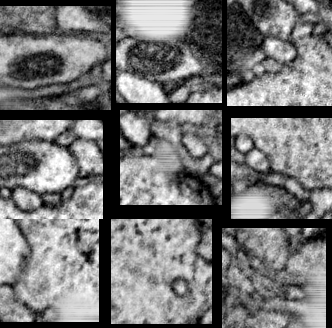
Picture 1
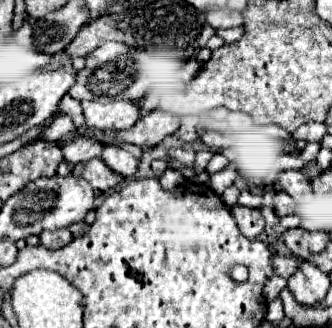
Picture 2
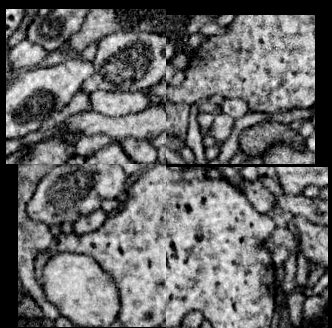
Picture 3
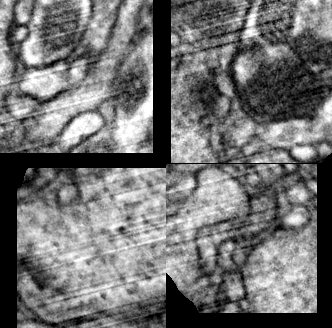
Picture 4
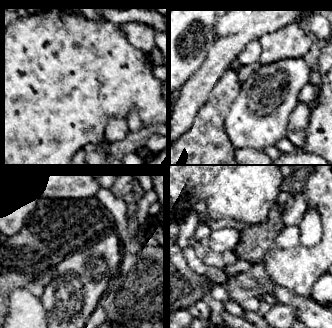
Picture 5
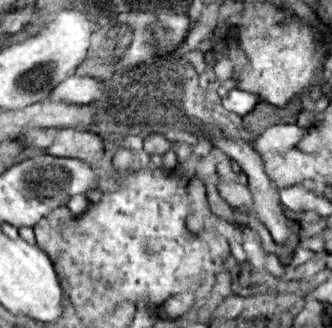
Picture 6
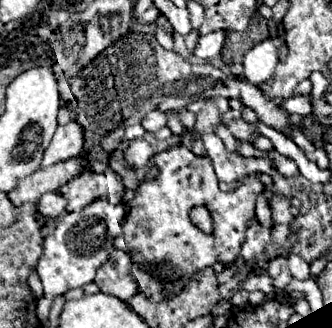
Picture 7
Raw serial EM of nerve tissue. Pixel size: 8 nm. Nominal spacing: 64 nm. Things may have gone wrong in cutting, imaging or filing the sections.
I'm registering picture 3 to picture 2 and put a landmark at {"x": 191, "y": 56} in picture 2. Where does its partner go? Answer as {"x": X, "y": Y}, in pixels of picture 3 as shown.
{"x": 179, "y": 46}

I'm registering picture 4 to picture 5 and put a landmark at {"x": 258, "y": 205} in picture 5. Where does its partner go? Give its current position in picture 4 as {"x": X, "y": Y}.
{"x": 264, "y": 256}

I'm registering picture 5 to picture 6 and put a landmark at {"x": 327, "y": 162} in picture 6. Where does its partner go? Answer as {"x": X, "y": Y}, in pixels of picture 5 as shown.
{"x": 331, "y": 242}

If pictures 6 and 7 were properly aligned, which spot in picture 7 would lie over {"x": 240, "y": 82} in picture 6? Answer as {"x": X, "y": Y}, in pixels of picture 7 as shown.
{"x": 200, "y": 28}

